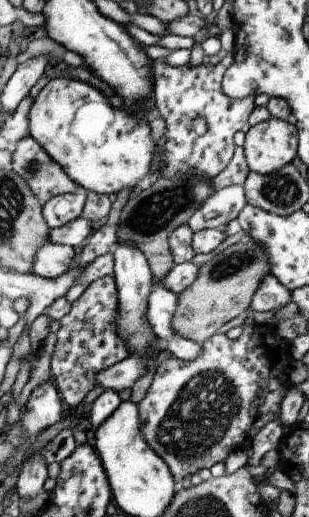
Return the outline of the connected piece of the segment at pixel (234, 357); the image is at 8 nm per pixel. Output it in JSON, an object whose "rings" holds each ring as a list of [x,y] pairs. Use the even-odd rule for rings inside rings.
{"rings":[[[273,325],[242,326],[242,334],[232,340],[227,335],[215,333],[203,342],[203,353],[193,361],[173,357],[162,361],[157,366],[154,379],[147,394],[136,397],[139,408],[141,431],[146,442],[168,465],[176,486],[181,487],[186,476],[192,476],[199,470],[210,468],[216,462],[225,462],[230,453],[242,448],[250,448],[253,438],[269,422],[276,421],[283,428],[283,436],[288,432],[287,426],[279,417],[283,396],[291,385],[287,379],[290,363],[290,340],[276,332]]]}

